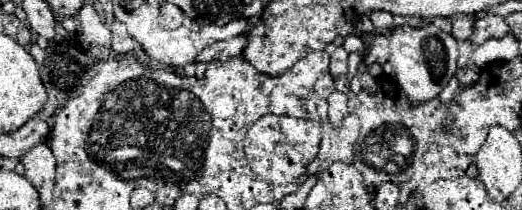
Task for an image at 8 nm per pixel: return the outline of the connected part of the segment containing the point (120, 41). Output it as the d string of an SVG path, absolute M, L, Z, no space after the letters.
M113 21L113 23L109 25L109 29L111 29L111 33L113 33L113 45L111 45L111 49L113 49L115 53L129 53L129 51L137 49L135 39L127 33L127 29L125 29L123 23Z

